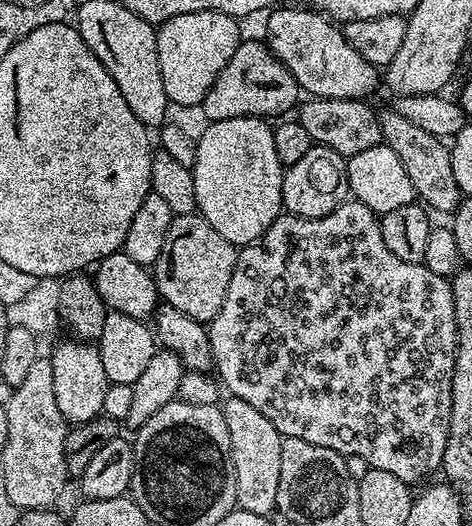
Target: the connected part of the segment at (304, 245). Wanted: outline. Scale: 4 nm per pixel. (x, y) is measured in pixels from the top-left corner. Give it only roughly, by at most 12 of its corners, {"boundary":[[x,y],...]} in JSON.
{"boundary":[[346,201],[239,247],[207,327],[284,438],[443,467],[452,283]]}

